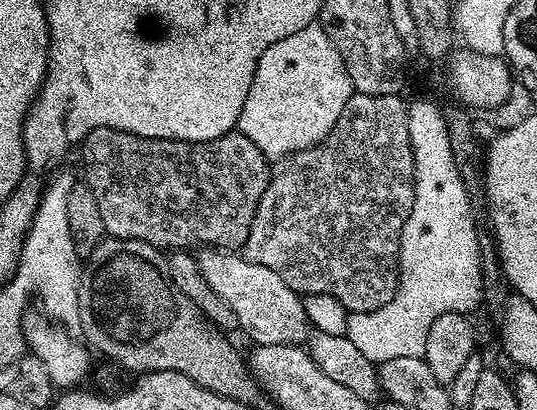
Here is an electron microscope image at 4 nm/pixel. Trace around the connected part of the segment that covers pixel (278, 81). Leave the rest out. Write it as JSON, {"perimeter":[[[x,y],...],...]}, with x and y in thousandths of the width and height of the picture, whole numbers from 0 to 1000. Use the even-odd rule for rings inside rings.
{"perimeter":[[[585,56],[490,124],[438,315],[460,329],[497,388],[534,383],[601,341],[659,224],[631,124],[596,59]]]}

